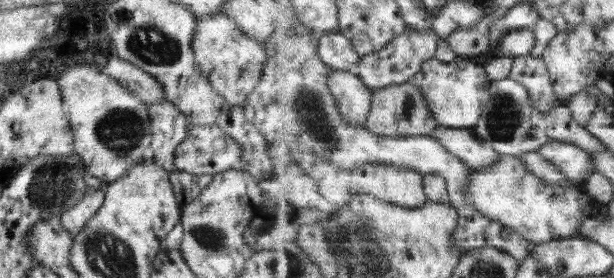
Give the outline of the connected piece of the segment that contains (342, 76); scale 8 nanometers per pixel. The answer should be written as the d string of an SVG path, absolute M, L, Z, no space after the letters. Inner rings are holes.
M335 70L331 73L330 85L346 121L365 127L375 106L374 89L359 76L358 71Z

